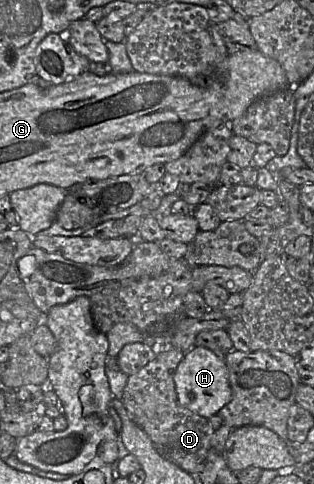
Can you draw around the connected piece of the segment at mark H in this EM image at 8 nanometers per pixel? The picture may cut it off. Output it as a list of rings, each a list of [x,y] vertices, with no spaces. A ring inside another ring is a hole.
[[[196,346],[184,354],[174,374],[178,404],[195,414],[210,418],[232,399],[232,388],[225,357],[220,357],[210,349]]]

